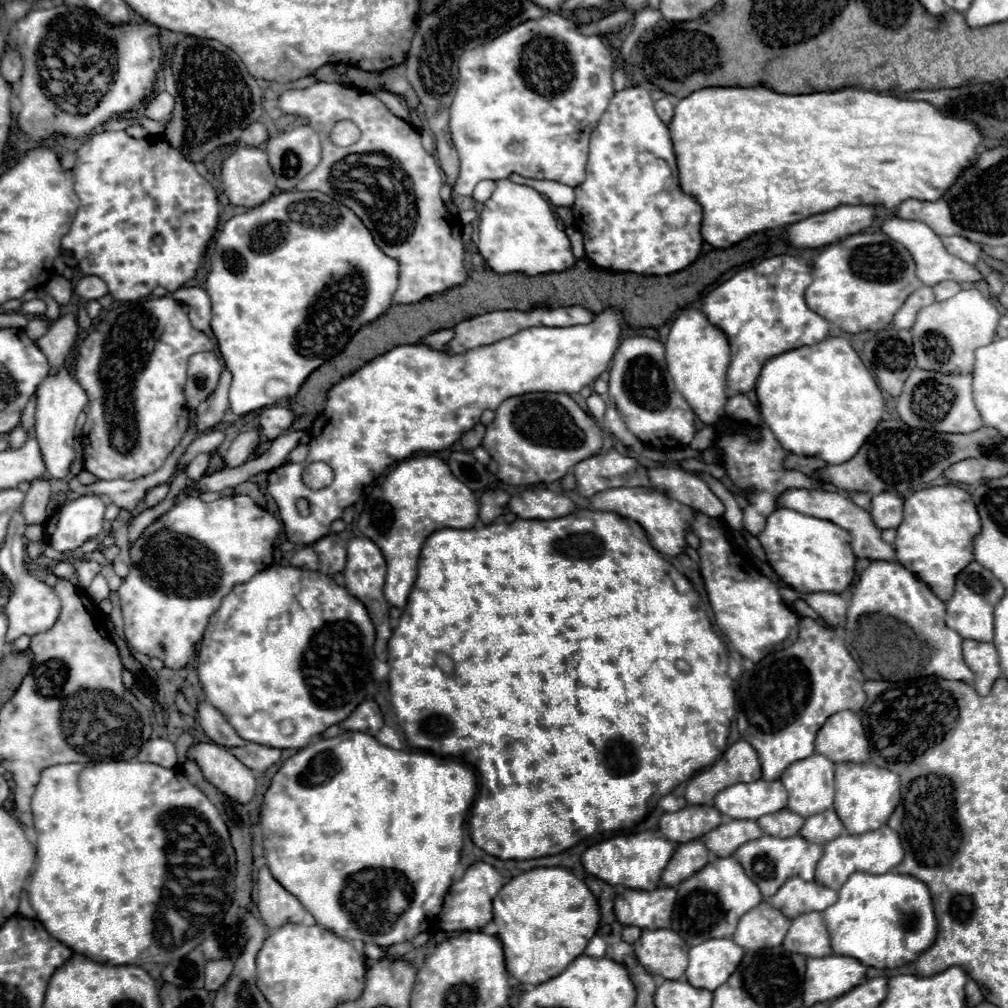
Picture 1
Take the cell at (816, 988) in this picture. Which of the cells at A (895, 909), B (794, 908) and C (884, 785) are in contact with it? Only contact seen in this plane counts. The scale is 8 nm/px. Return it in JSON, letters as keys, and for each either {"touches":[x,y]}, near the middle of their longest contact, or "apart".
{"A":{"touches":[852,957]},"B":"apart","C":"apart"}

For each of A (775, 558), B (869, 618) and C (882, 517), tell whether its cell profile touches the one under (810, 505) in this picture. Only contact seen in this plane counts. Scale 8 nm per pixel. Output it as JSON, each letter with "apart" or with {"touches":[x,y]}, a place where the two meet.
{"A":{"touches":[827,520]},"B":{"touches":[883,559]},"C":{"touches":[874,522]}}

